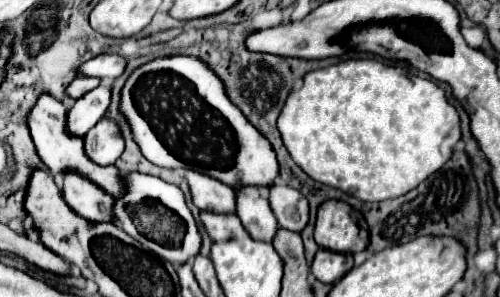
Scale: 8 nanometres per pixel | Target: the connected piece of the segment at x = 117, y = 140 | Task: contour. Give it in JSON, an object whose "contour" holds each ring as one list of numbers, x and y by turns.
{"contour":[[104,117,84,135,86,155,98,165,112,165,124,151,124,137,120,125]]}

